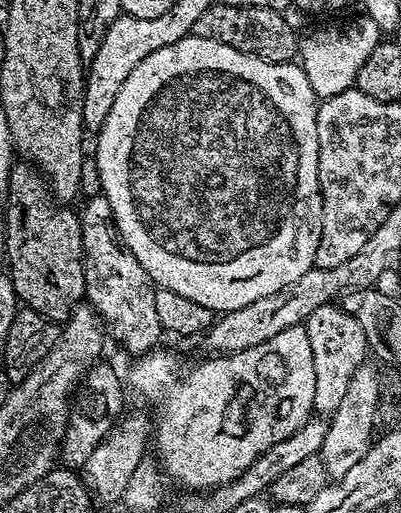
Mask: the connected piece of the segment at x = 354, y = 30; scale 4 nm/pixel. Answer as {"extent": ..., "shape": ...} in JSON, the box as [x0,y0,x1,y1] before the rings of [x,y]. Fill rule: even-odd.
{"extent":[298,16,382,99],"shape":[[[360,16],[353,22],[341,26],[320,26],[309,34],[301,33],[298,38],[298,65],[306,72],[310,88],[314,88],[317,99],[338,96],[338,92],[353,89],[358,76],[358,68],[366,64],[366,56],[382,41],[382,31],[374,20]]]}

